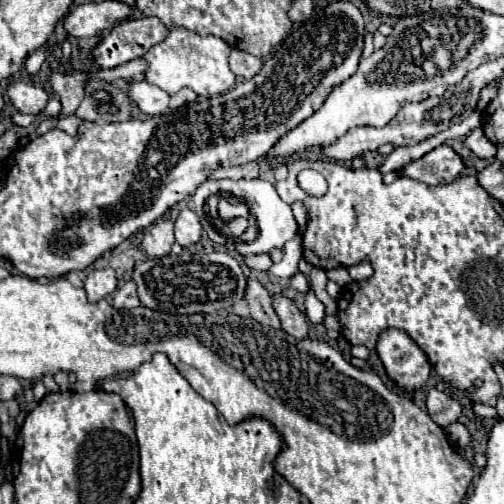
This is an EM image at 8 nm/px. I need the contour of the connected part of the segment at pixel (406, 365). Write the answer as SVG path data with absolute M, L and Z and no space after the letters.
M388 329L376 345L388 377L406 393L422 389L430 375L430 361L424 351L400 329Z

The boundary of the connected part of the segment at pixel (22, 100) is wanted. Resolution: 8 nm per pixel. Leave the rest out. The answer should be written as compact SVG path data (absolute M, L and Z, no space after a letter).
M12 83L6 87L6 93L20 113L30 113L30 115L38 115L40 111L44 111L50 99L42 87L28 83Z

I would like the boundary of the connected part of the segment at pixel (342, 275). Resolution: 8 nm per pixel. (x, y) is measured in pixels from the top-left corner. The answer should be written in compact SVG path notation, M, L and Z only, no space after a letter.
M338 267L338 269L330 269L330 271L326 271L326 275L328 275L328 279L336 281L340 287L346 287L348 283L352 283L352 277L348 275L348 271L346 271L344 267Z

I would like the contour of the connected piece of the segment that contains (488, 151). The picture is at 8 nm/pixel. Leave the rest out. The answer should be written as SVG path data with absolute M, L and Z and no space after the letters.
M482 128L473 130L470 135L466 137L464 145L470 148L470 150L481 159L489 160L496 156L497 148L488 141Z

